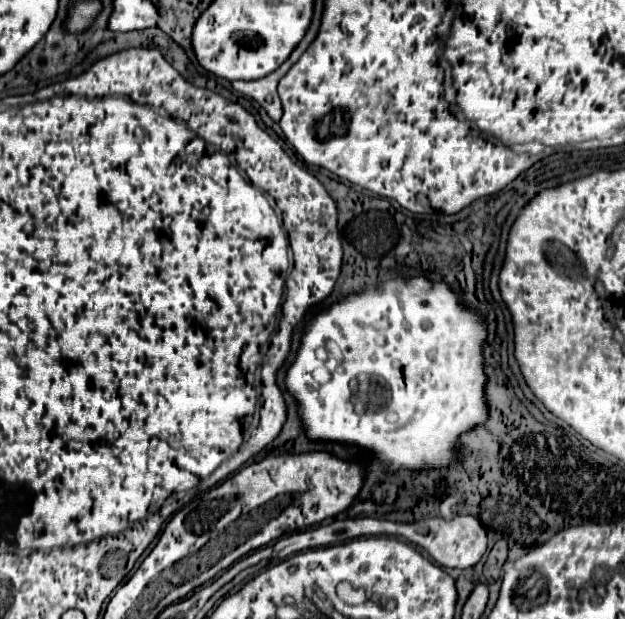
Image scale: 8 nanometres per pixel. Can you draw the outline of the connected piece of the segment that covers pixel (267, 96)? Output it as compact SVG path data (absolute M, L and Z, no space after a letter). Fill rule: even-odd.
M290 62L282 64L278 70L274 70L272 74L268 74L266 78L258 78L258 80L236 80L232 82L232 88L244 96L250 96L254 98L266 112L268 116L278 122L280 116L282 116L282 106L280 106L280 98L278 98L278 92L276 92L276 86L278 86L278 80L288 72L288 66Z

